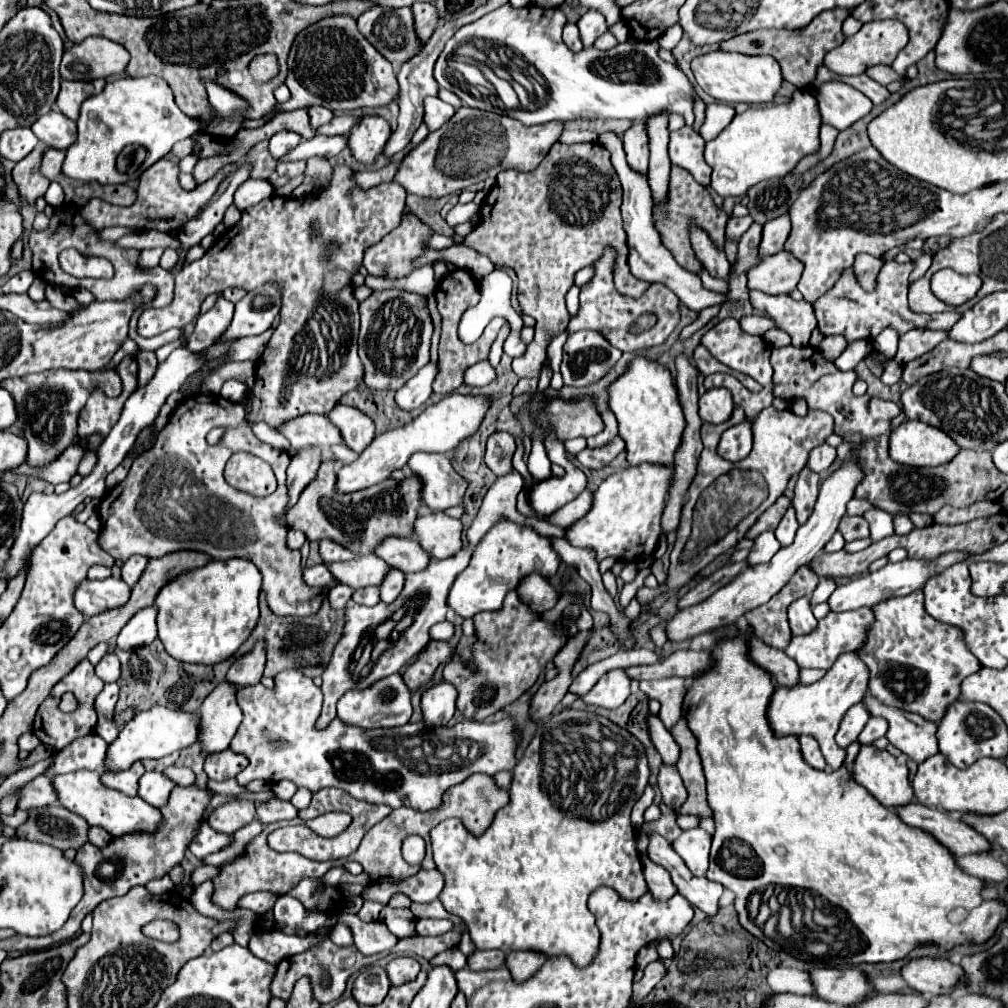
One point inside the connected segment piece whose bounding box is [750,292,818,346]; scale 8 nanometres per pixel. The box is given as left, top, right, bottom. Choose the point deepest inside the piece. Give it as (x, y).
(797, 318)

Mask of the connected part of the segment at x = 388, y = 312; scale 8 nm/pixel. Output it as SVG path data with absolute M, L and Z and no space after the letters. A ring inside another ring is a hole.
M374 290L360 302L358 354L364 364L364 384L374 390L398 390L430 360L430 338L434 332L428 302L408 290Z

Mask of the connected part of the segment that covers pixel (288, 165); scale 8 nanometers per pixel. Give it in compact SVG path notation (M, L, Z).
M298 160L298 162L280 162L276 172L280 176L288 176L288 178L296 178L296 176L302 176L304 174L304 168L306 168L306 162Z

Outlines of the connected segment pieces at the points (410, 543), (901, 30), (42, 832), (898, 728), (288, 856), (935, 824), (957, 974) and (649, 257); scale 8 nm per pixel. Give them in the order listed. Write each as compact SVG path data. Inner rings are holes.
M386 538L374 554L404 574L422 572L430 564L430 554L412 538Z
M898 20L870 22L870 24L864 24L860 28L860 32L856 32L854 36L848 36L842 46L830 50L824 58L824 64L838 74L862 74L870 66L892 64L908 40L910 40L910 34L908 34L906 26L902 26L902 22L898 22Z
M62 804L30 810L30 818L16 832L20 838L50 844L58 850L80 850L88 842L88 822L66 810Z
M866 694L866 708L872 716L882 716L888 720L888 740L914 762L924 762L926 758L938 754L936 724L928 722L920 714L910 714L904 710L894 710L884 706L874 696Z
M266 826L262 830L262 834L258 834L258 838L254 838L254 842L250 842L250 846L246 846L246 854L242 854L242 858L238 858L238 862L230 862L230 866L220 866L218 876L212 878L214 894L210 900L216 906L232 912L238 908L238 900L242 896L246 896L250 892L258 892L258 890L286 894L302 878L322 878L332 866L342 864L342 862L314 862L314 860L302 858L302 854L294 854L294 852L280 854L268 846L268 842L266 842L268 834L270 834L270 826Z
M906 804L896 806L896 814L900 816L900 820L904 820L904 824L932 834L954 856L990 850L990 844L984 836L942 810L934 810L922 804Z
M912 958L908 960L900 976L904 982L924 996L948 994L962 978L964 972L958 964L952 964L948 958Z
M604 132L598 136L598 144L606 146L606 150L610 150L612 154L612 164L614 170L620 176L622 182L622 190L624 190L624 202L622 202L622 218L624 218L624 228L628 234L628 246L630 246L630 256L628 256L628 264L630 264L630 272L636 278L642 278L646 282L662 282L666 284L678 298L682 304L686 304L690 310L704 310L710 306L722 306L728 302L726 294L720 292L712 292L712 290L704 290L700 276L692 274L688 270L684 270L682 266L678 266L678 262L672 258L670 250L666 250L660 244L660 234L652 224L652 194L650 194L650 184L646 182L646 174L634 174L634 170L630 170L630 164L626 162L626 154L622 150L622 140L616 132Z

